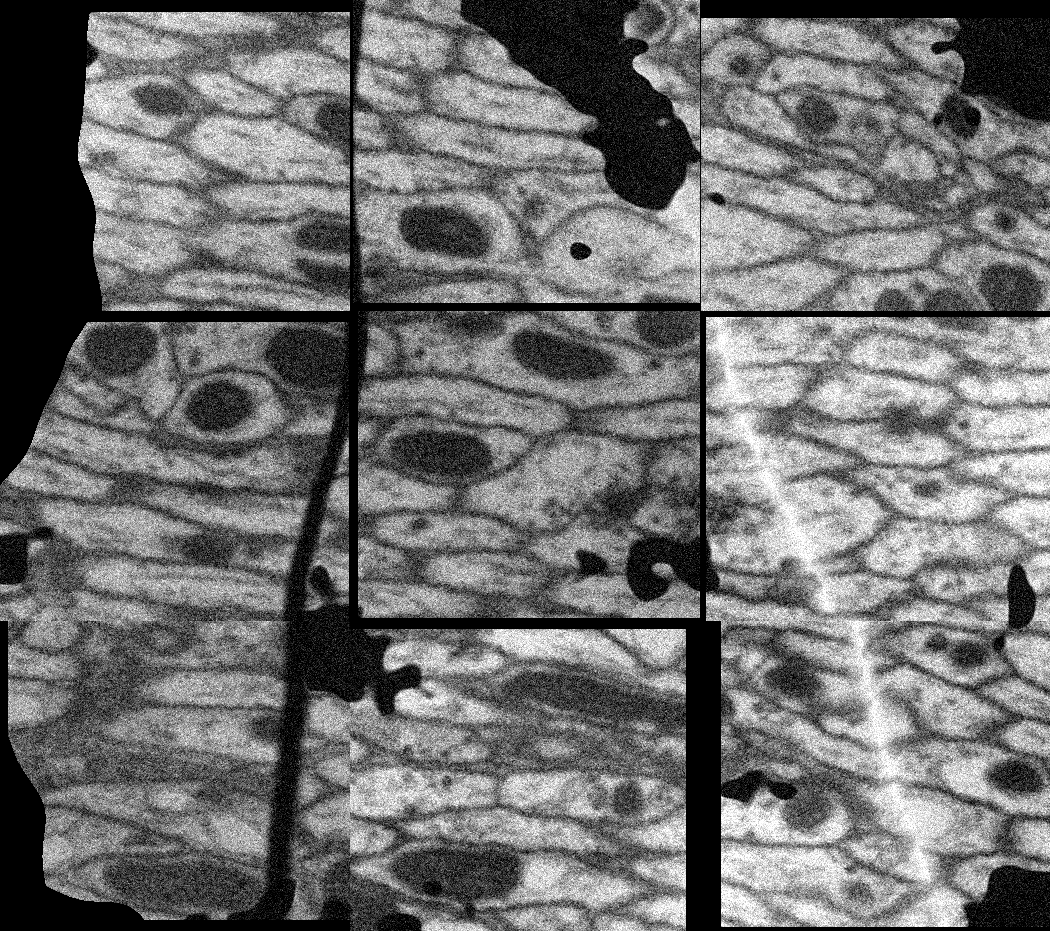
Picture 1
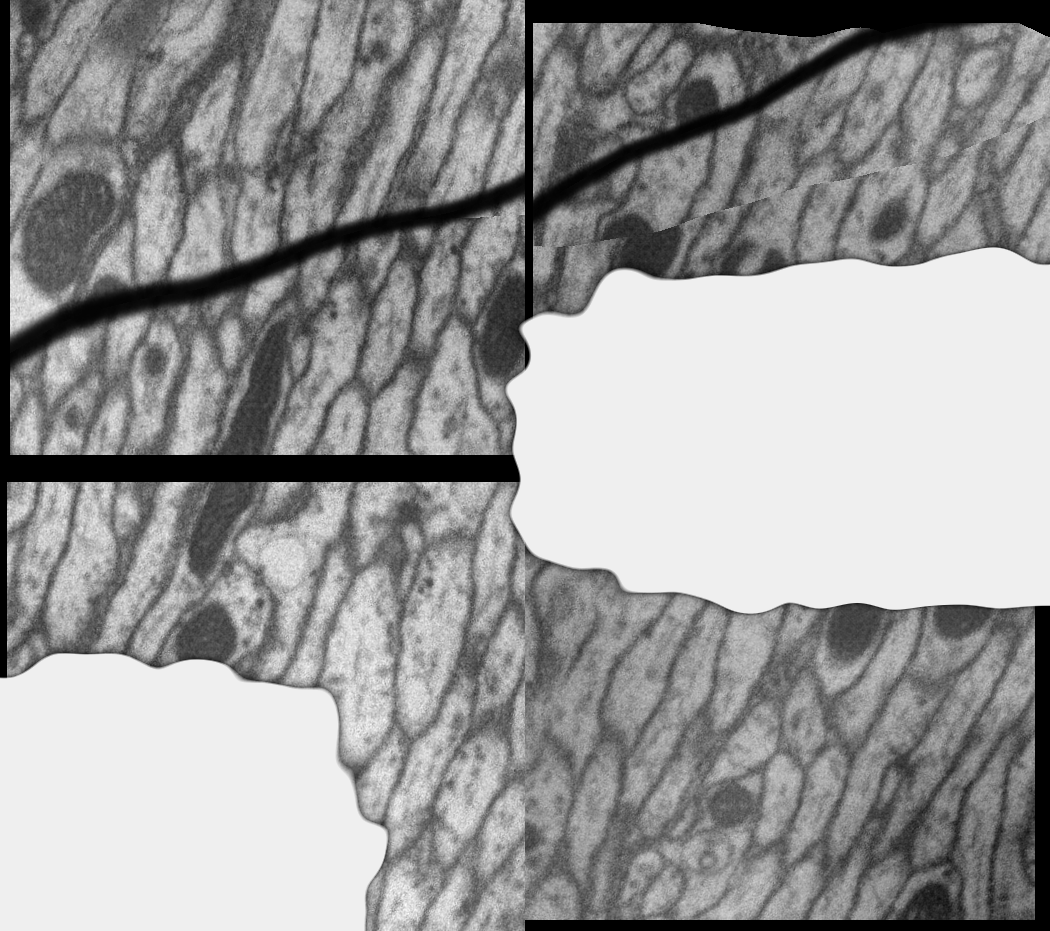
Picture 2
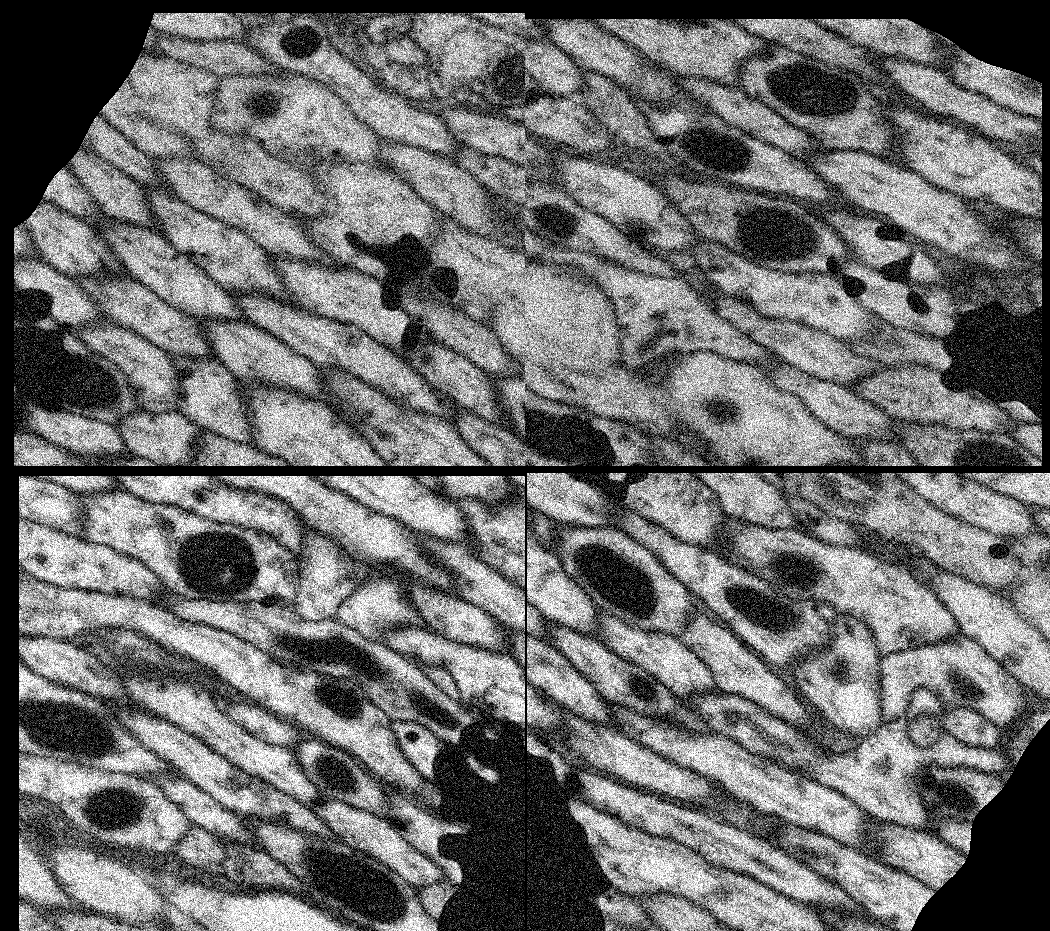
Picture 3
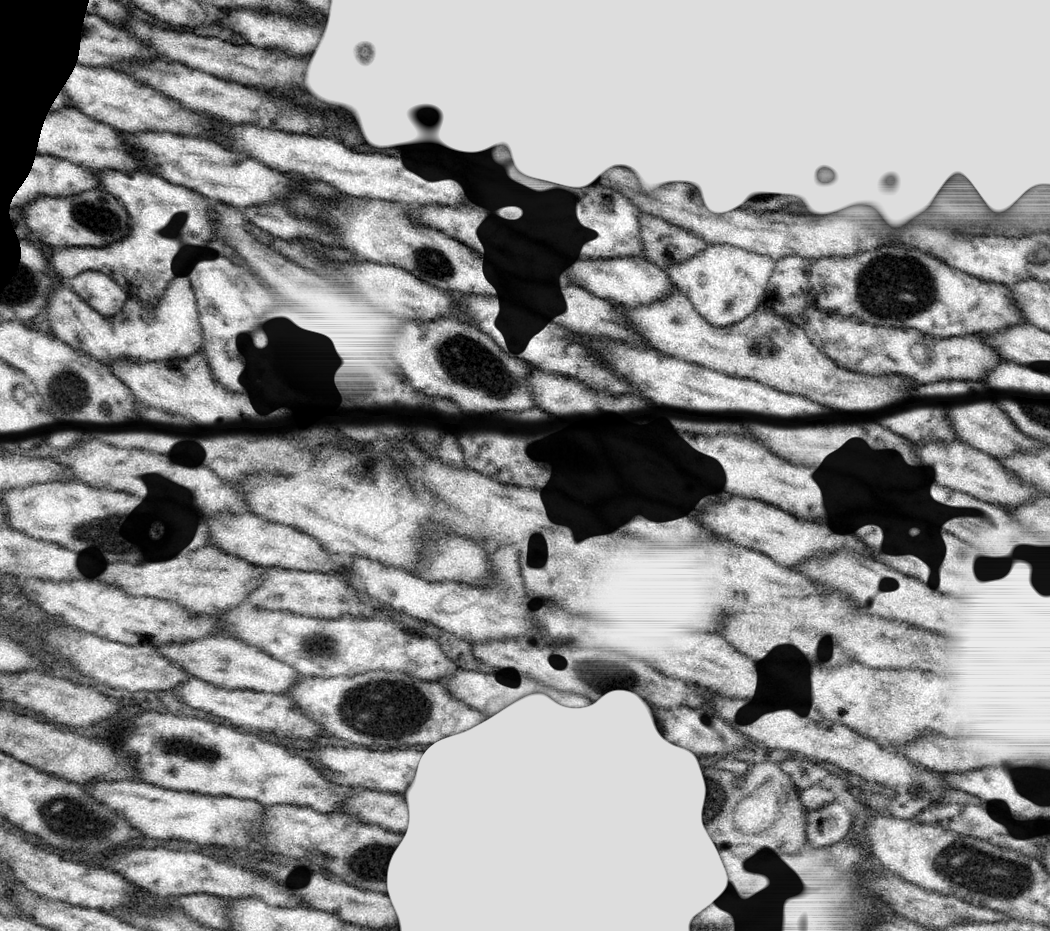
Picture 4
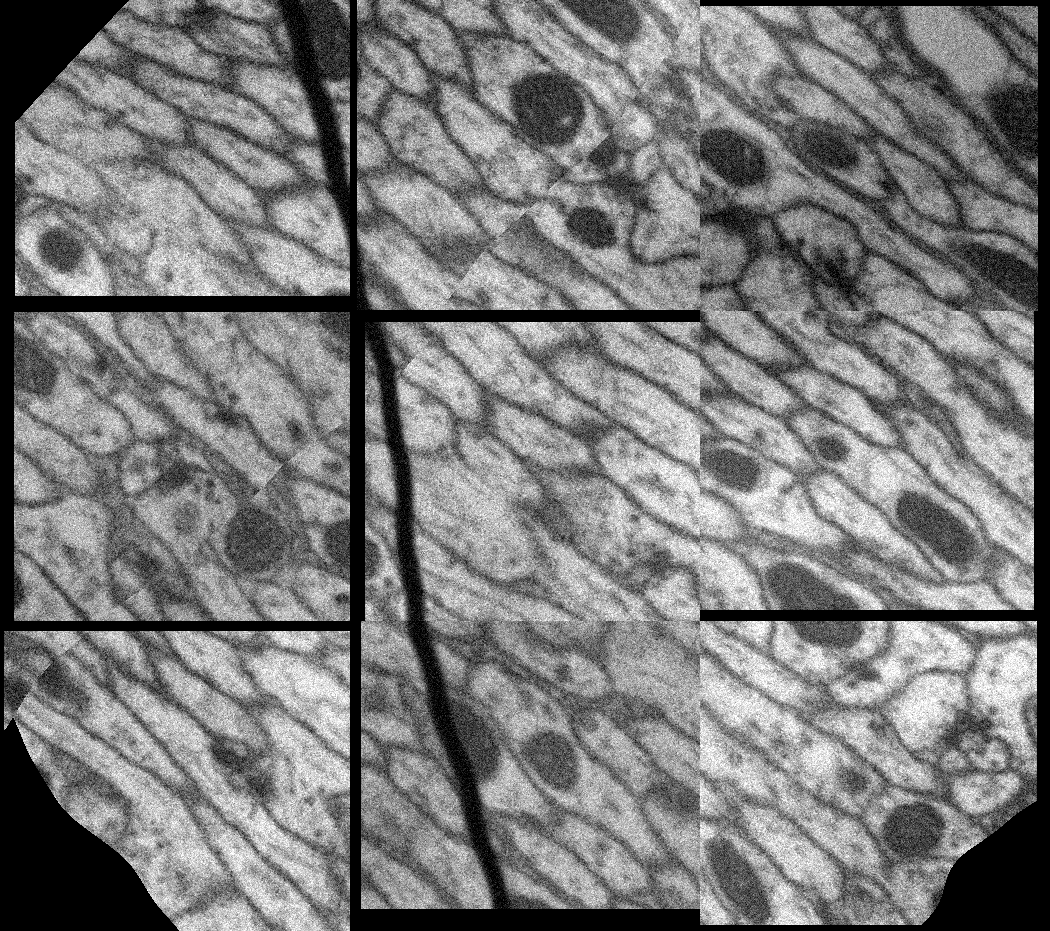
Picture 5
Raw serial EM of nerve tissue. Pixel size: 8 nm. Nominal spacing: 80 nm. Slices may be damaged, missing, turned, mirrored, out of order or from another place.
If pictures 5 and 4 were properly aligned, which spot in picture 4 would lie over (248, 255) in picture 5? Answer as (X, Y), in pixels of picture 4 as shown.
(935, 629)

